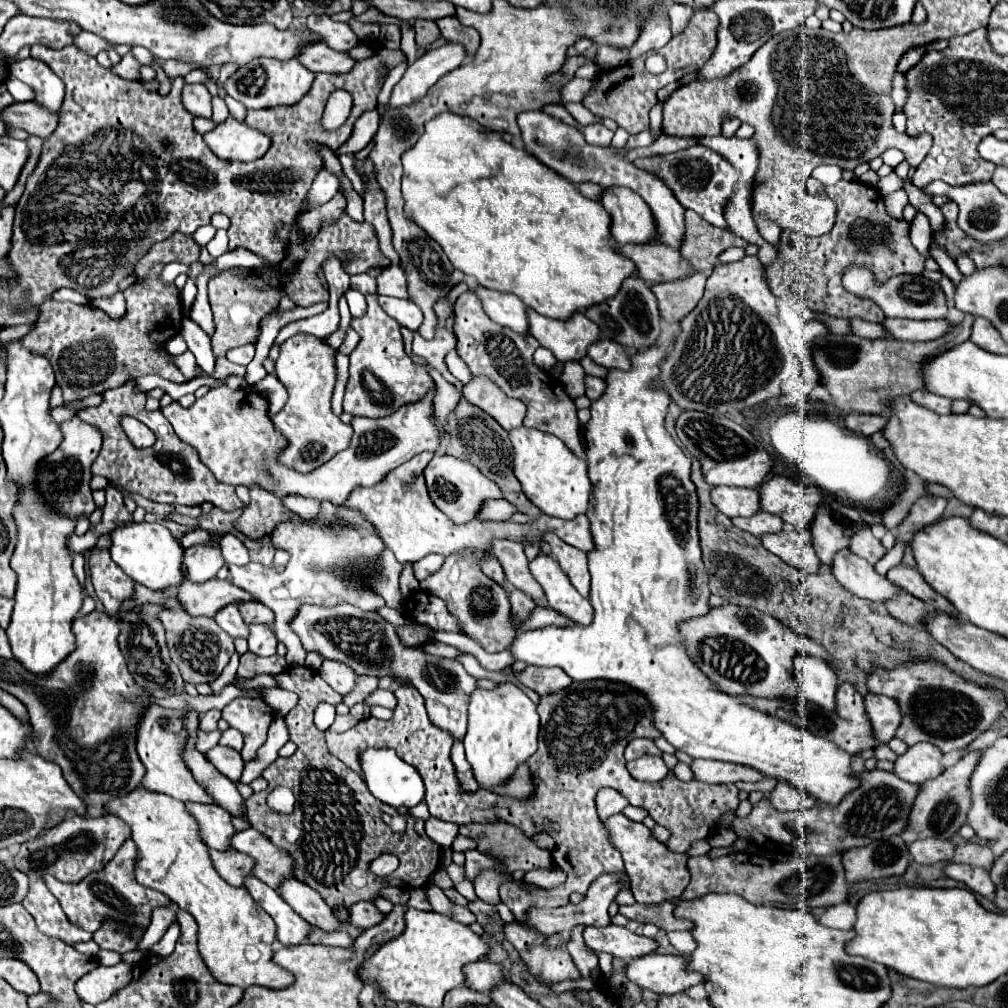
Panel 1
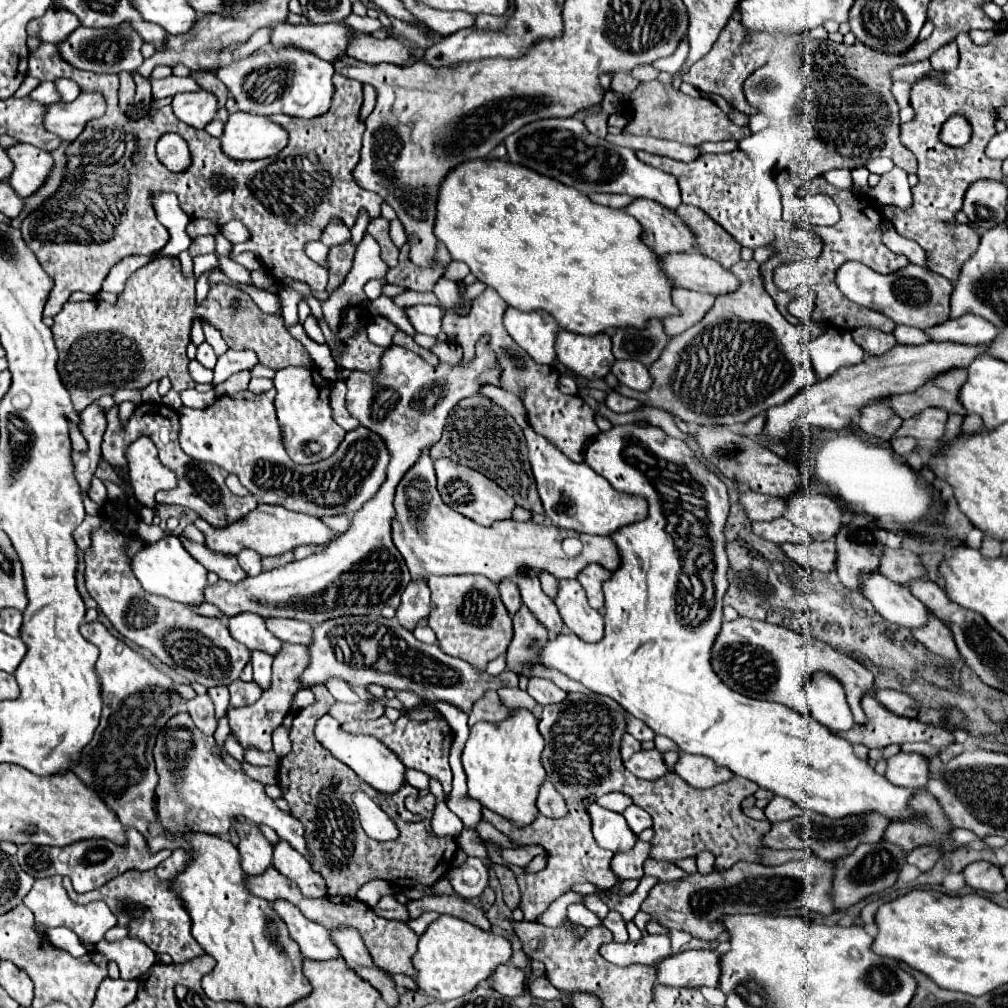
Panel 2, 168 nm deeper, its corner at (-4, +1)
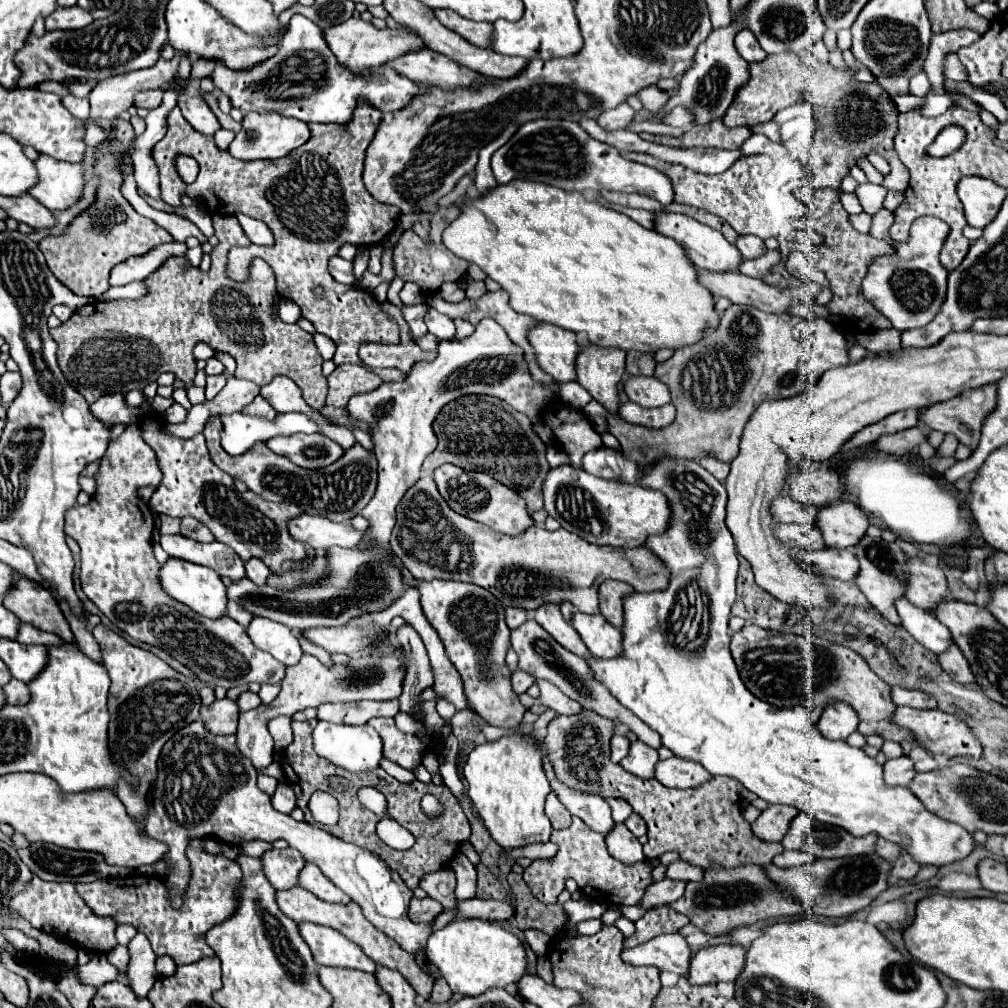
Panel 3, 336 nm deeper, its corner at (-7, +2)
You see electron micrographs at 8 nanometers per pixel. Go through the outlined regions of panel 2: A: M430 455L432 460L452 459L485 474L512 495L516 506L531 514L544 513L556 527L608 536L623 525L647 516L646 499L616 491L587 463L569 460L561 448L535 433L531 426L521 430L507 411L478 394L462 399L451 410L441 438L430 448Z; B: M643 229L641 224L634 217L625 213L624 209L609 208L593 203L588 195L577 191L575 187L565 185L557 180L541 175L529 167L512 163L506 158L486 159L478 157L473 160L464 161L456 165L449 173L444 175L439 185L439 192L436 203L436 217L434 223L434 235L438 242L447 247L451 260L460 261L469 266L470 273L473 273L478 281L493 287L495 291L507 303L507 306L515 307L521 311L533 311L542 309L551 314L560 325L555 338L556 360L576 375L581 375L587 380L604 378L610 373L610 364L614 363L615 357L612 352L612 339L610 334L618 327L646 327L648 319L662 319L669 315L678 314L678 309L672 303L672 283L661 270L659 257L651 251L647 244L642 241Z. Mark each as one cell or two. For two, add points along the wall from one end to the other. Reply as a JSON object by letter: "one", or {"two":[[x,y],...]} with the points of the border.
{"A":{"two":[[523,430],[530,470],[544,512]]},"B":{"two":[[560,328],[562,327],[585,335],[603,331],[609,334]]}}

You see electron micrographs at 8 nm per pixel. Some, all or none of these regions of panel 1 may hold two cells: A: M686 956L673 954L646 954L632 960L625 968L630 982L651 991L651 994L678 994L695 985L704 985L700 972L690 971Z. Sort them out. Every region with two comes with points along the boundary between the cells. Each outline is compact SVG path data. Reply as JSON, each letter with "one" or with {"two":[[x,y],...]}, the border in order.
{"A":"one"}

